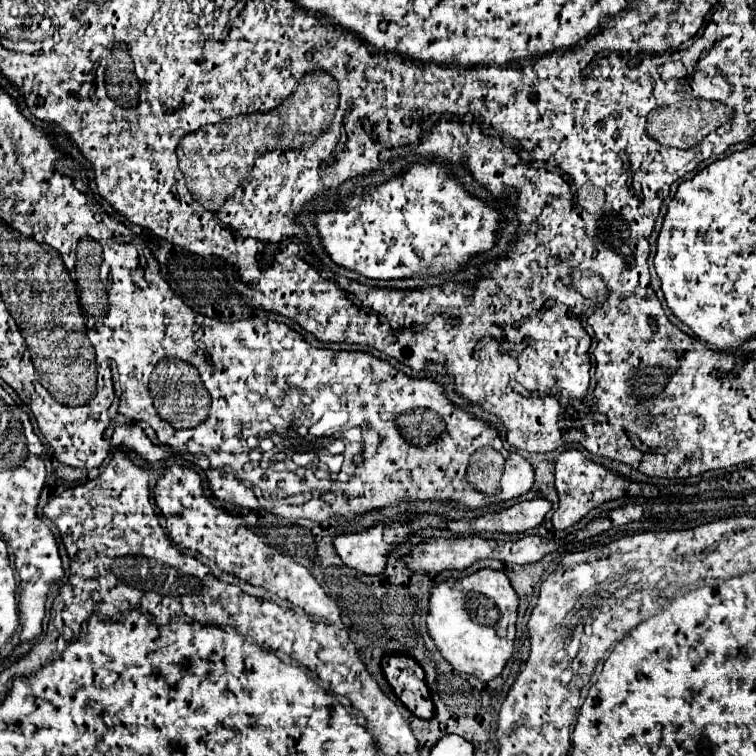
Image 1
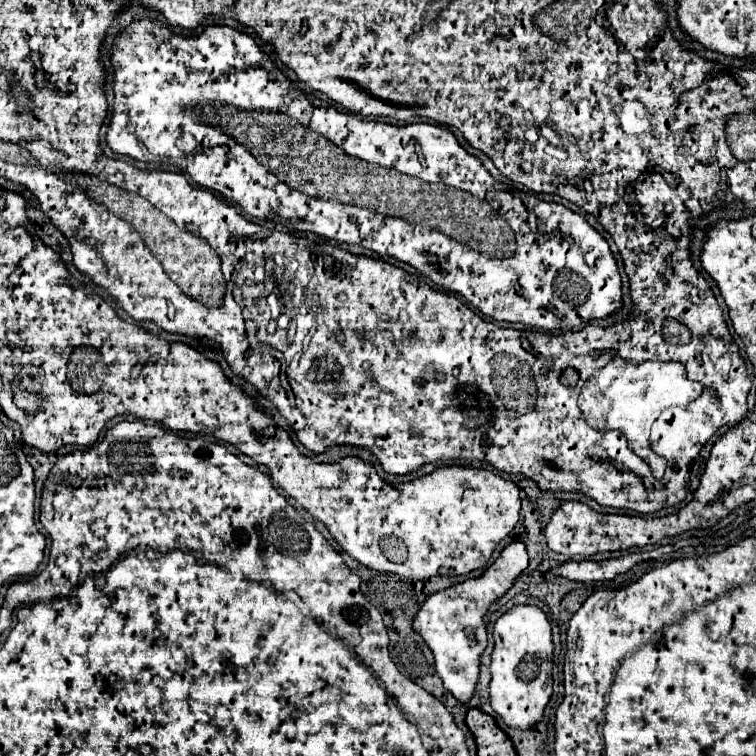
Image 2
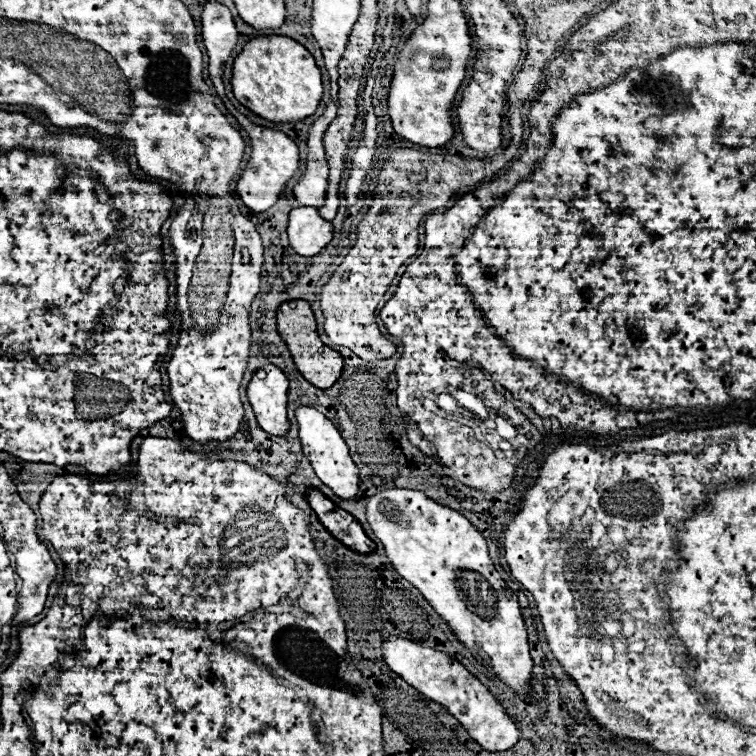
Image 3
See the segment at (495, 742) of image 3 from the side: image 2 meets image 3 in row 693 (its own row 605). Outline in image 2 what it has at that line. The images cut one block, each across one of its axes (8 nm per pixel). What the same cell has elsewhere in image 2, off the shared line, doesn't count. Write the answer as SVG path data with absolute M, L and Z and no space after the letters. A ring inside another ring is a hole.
M514 540L500 552L500 556L494 560L490 568L484 570L482 576L470 578L452 588L434 592L422 602L420 610L414 616L414 630L430 646L436 660L436 672L442 678L444 688L450 690L460 702L470 700L478 680L480 656L486 648L484 614L490 608L490 604L498 600L512 586L514 578L522 570L526 570L526 566L528 566L526 546Z

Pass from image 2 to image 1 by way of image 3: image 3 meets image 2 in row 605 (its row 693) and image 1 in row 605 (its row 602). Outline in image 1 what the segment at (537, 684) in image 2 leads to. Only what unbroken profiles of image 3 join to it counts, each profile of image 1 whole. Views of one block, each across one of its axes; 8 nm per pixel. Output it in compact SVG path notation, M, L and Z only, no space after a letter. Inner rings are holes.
M482 568L460 580L434 584L430 596L428 630L442 656L464 674L472 674L482 682L496 678L514 650L518 618L518 596L500 570Z

